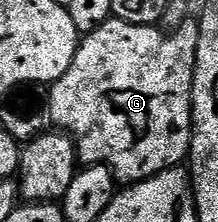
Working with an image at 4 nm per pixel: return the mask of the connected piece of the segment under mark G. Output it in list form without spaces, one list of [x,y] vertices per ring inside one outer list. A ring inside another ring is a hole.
[[[111,18],[98,32],[90,32],[79,39],[76,47],[76,55],[70,64],[68,71],[57,82],[51,83],[48,94],[48,106],[46,113],[51,125],[57,131],[63,132],[73,139],[78,140],[78,158],[84,166],[108,166],[117,183],[135,184],[146,178],[153,178],[164,170],[170,170],[181,165],[180,162],[189,157],[192,148],[192,81],[196,70],[196,53],[198,52],[198,40],[200,39],[200,23],[190,20],[182,24],[182,28],[165,32],[160,26],[139,26],[138,24],[126,24],[117,18]]]

